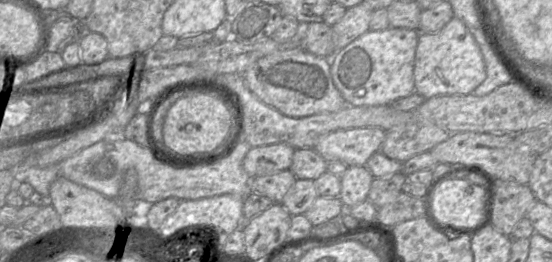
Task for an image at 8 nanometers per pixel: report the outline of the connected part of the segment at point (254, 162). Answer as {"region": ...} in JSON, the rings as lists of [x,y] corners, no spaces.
{"region":[[[286,143],[251,147],[242,167],[252,179],[290,169],[295,149]]]}

